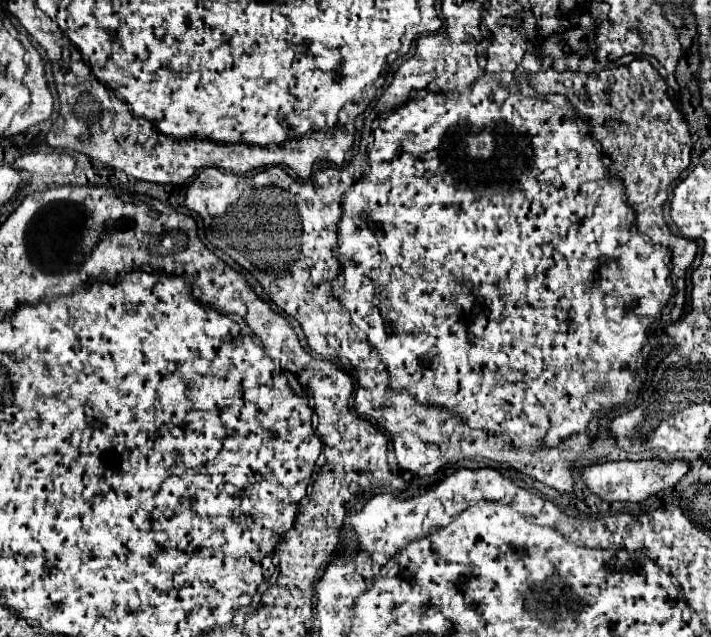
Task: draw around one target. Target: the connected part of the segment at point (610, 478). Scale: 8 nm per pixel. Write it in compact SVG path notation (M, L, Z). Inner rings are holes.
M646 459L646 461L606 461L586 465L580 477L590 489L590 493L594 493L604 501L644 501L646 497L676 485L686 473L688 473L686 461L662 463L660 459Z

